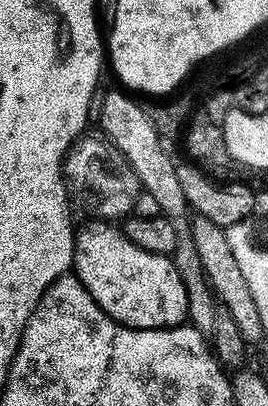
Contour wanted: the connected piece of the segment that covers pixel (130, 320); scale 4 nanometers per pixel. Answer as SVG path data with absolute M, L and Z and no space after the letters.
M103 220L88 221L88 226L84 230L80 229L75 235L75 261L73 263L73 272L85 284L85 288L97 300L97 304L110 316L114 322L120 322L122 326L130 326L133 330L166 330L169 326L178 326L187 318L187 294L185 284L178 275L177 268L172 259L165 254L154 254L145 248L137 248L137 244L130 242L128 238L123 237L118 229L110 230L108 223Z

